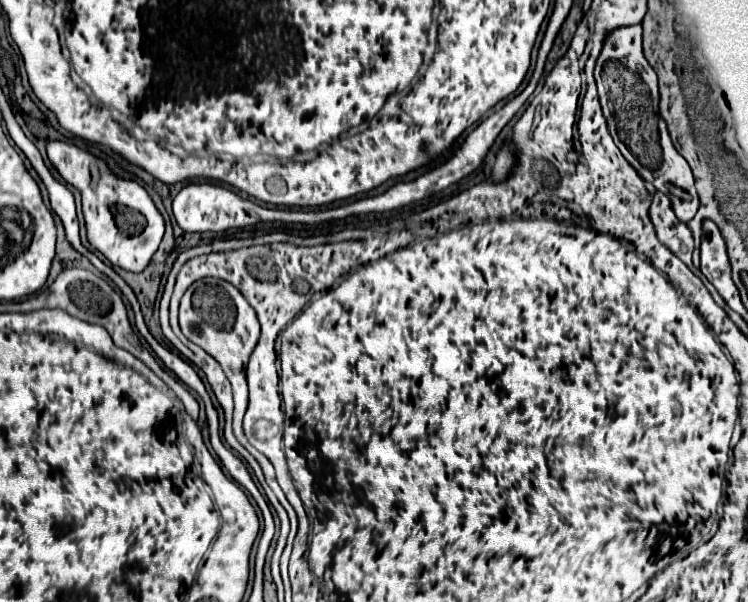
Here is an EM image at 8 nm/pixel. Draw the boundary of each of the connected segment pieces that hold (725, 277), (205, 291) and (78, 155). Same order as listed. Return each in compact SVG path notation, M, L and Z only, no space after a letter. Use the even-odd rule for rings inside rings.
M704 220L702 230L704 230L704 238L702 238L702 246L700 246L700 270L714 286L720 288L720 284L732 282L726 242L724 242L718 226L712 220ZM714 270L722 272L722 276L718 276L716 280L712 278Z
M200 278L184 292L180 302L180 328L182 334L204 348L210 356L214 356L220 366L224 368L232 392L234 392L234 436L238 442L248 450L248 440L242 432L242 418L248 406L248 386L246 386L246 364L252 354L252 350L258 344L260 338L260 324L256 318L256 312L250 308L246 298L238 292L238 288L230 286L230 282L220 278ZM232 310L232 322L228 322L228 314ZM224 324L224 326L218 326Z
M54 140L48 142L46 152L64 182L72 184L82 196L88 242L102 252L110 264L128 272L142 272L164 236L164 218L148 192L138 182L116 176L102 158L96 158L88 150L82 150L74 144Z

